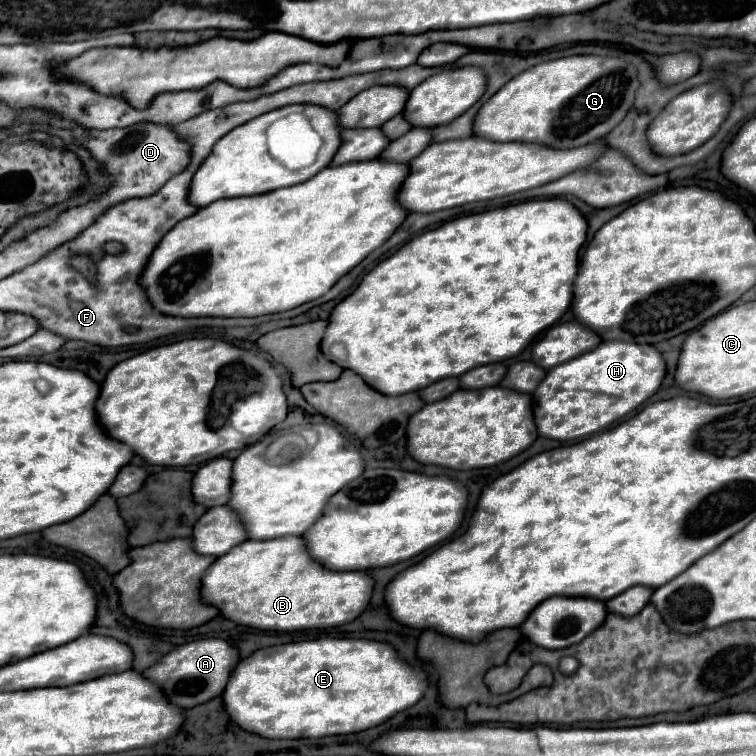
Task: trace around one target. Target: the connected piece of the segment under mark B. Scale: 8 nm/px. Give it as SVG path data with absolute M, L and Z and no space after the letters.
M297 536L273 540L245 540L231 548L227 554L215 558L201 580L201 600L219 610L219 614L235 624L259 628L267 632L297 632L313 628L333 628L355 620L367 606L373 590L373 580L365 572L325 572L319 564L311 562L303 540Z

